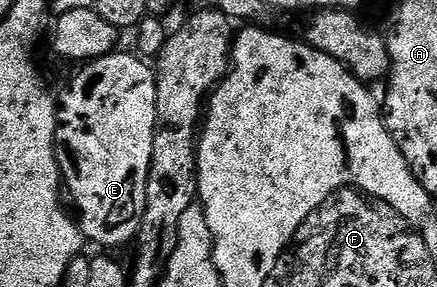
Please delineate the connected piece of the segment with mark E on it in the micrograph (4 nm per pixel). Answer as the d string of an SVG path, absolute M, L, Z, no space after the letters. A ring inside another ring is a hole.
M114 51L97 60L82 64L73 82L59 97L55 155L61 168L64 188L77 204L81 235L86 242L106 245L113 251L116 245L134 240L141 226L147 203L147 175L151 167L151 151L157 134L157 74L152 64L132 52Z

